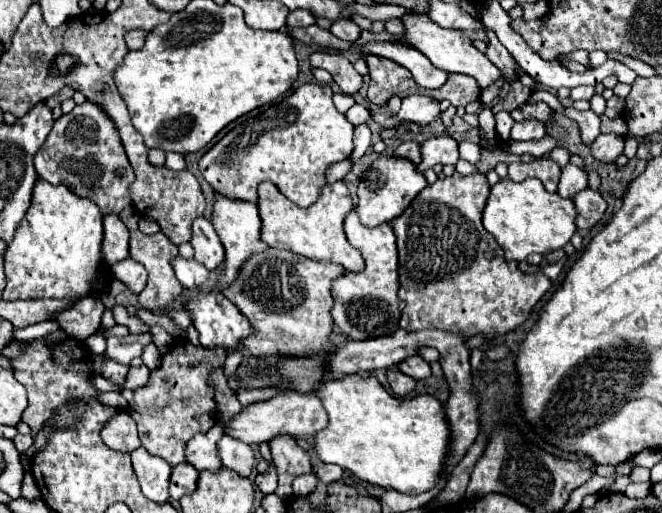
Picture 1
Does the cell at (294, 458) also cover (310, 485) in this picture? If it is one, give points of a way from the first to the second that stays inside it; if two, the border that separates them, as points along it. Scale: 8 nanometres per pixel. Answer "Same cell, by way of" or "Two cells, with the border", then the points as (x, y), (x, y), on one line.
Two cells, with the border (293, 494), (293, 480), (295, 478), (298, 478), (298, 475), (313, 473)

